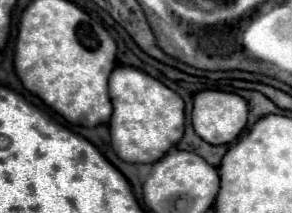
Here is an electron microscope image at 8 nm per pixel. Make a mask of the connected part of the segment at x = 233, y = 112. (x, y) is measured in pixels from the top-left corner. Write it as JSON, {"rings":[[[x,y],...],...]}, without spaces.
{"rings":[[[204,90],[196,94],[192,108],[192,126],[208,144],[228,144],[246,128],[248,104],[228,92]]]}

